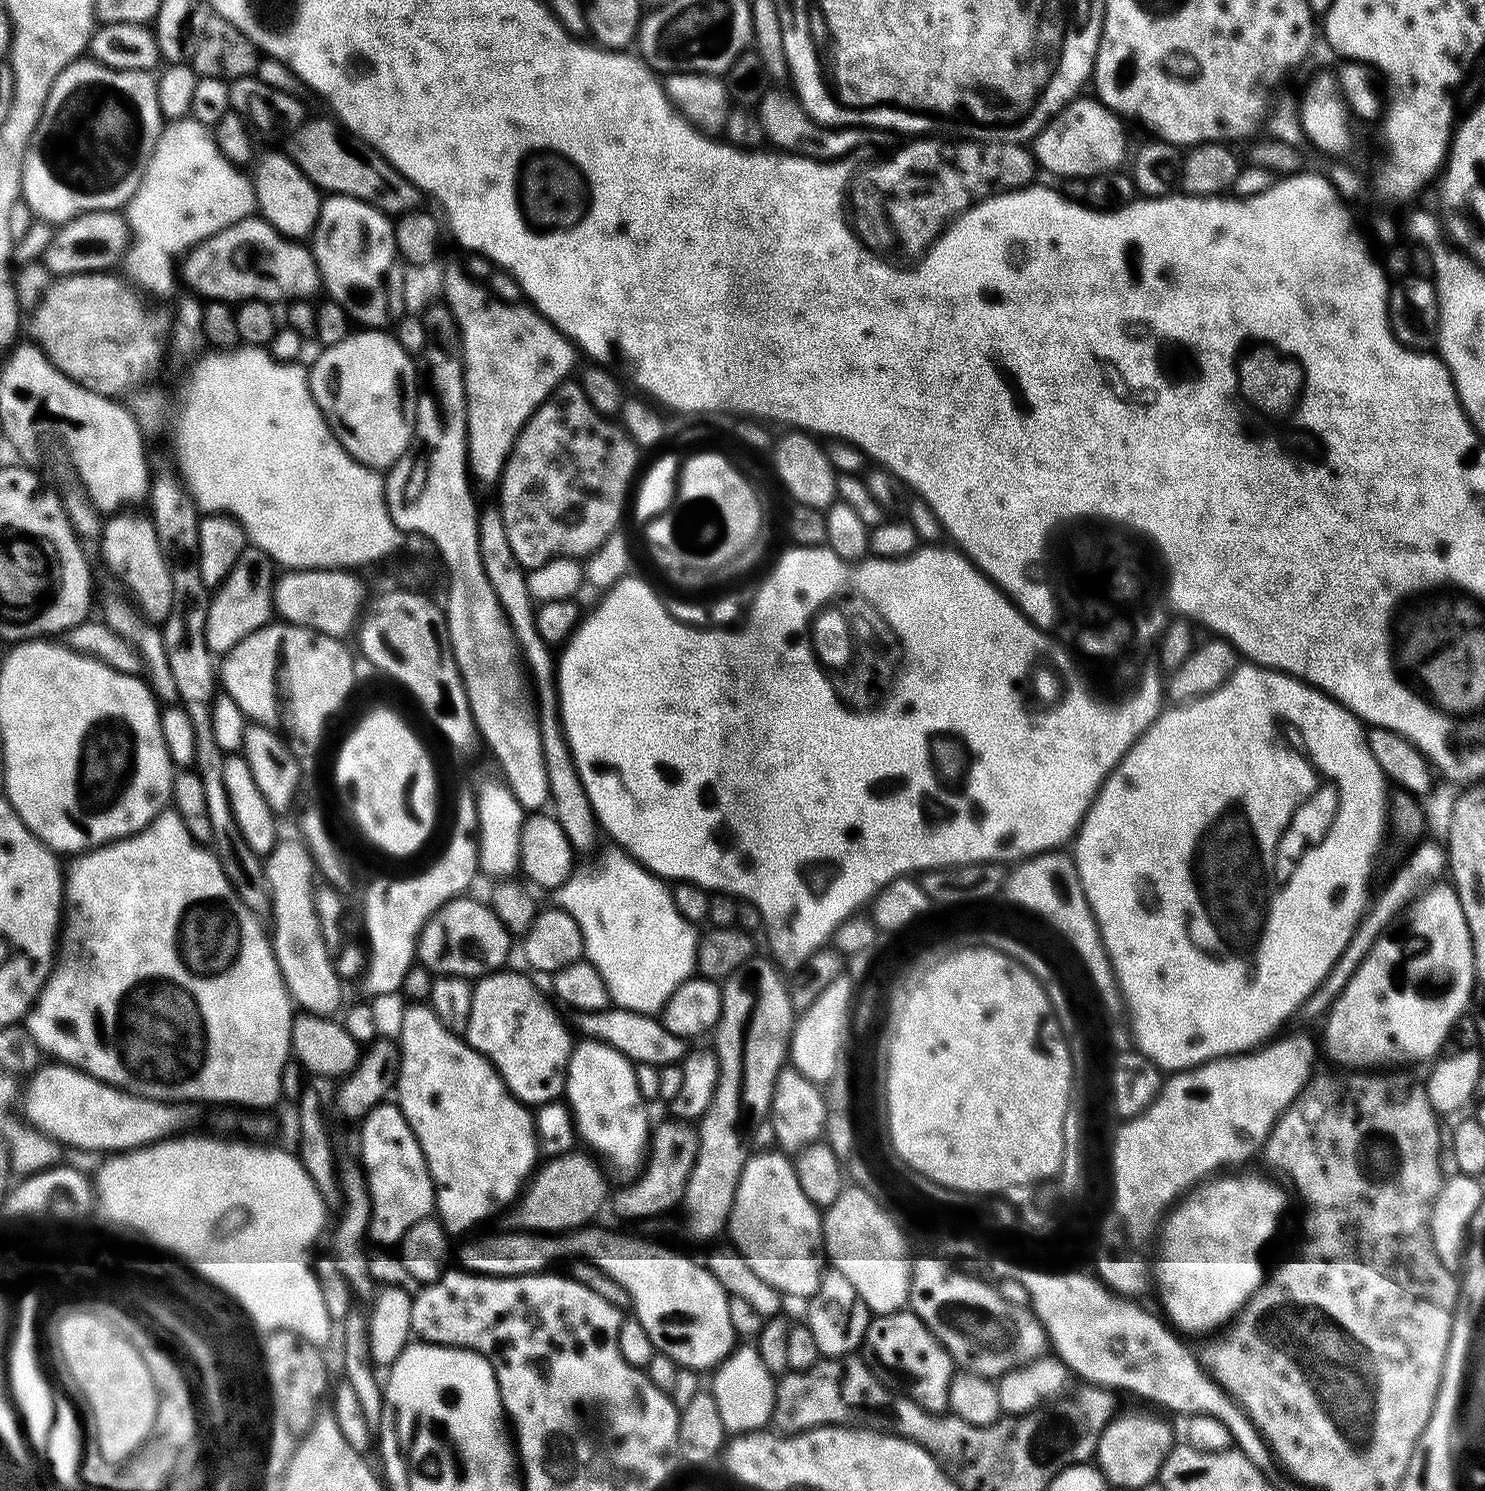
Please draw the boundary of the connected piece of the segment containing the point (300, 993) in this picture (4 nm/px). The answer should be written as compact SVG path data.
M281 839L266 860L268 885L272 891L271 919L276 920L276 929L270 932L270 943L289 996L305 1013L328 1018L340 1004L342 981L336 974L329 948L324 945L316 916L312 855L305 843L296 840Z

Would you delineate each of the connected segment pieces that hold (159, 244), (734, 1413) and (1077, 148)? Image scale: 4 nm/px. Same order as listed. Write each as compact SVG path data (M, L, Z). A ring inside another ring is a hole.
M193 118L165 123L140 188L126 205L131 240L130 250L124 253L122 268L128 271L127 279L145 293L166 295L175 286L176 280L178 284L178 258L183 257L189 248L201 244L207 236L253 215L256 208L256 190L253 181L249 177L247 180L244 175L241 169L224 157L209 125L200 124Z
M744 1342L733 1348L731 1354L716 1365L711 1376L710 1391L722 1417L725 1433L759 1432L771 1421L776 1401L776 1380L774 1373L766 1370L766 1362L762 1362L758 1350L751 1343Z
M1073 98L1044 125L1031 141L1030 149L1037 165L1059 178L1082 176L1091 178L1104 172L1115 172L1129 155L1128 136L1124 133L1125 121L1099 99Z

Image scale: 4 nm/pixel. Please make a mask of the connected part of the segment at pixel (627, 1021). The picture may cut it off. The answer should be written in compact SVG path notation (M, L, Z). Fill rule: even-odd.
M609 1006L599 1012L582 1012L577 1015L578 1026L583 1035L590 1040L600 1040L624 1053L636 1064L677 1063L685 1055L686 1040L676 1037L664 1028L663 1023L655 1015L645 1014L639 1010L623 1006Z

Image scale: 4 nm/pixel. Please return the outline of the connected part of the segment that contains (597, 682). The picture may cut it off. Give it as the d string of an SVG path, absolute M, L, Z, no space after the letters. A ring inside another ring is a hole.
M827 546L823 552L792 552L792 556L784 556L784 560L780 560L780 568L776 568L776 576L770 577L768 584L764 584L764 592L760 592L760 600L756 600L756 609L752 611L750 630L745 630L739 634L729 634L728 636L683 632L678 625L672 624L672 619L669 616L664 616L664 611L658 607L660 598L657 591L652 588L650 583L642 580L636 574L625 576L624 579L612 585L601 596L604 597L601 598L600 605L589 616L587 613L579 621L575 631L572 632L563 647L559 649L561 652L558 652L558 663L554 668L554 688L558 693L560 725L564 728L564 737L572 751L578 774L582 778L582 786L586 786L586 794L589 796L589 802L592 804L599 827L603 831L605 828L616 839L613 841L623 848L632 859L637 860L649 872L665 881L689 880L692 884L709 889L713 893L727 894L733 898L739 898L741 901L752 903L760 911L763 927L766 931L768 930L768 944L772 947L773 954L776 955L776 958L774 957L775 963L784 970L785 968L802 969L816 952L821 951L827 945L824 944L827 940L829 943L833 939L836 928L842 921L848 919L857 910L863 909L860 907L864 903L865 907L879 893L880 889L891 884L893 880L899 880L915 873L920 864L928 864L935 870L966 864L991 864L995 861L1019 862L1025 858L1037 857L1041 853L1063 849L1063 844L1067 840L1069 843L1079 832L1085 814L1092 807L1092 801L1100 792L1100 788L1108 779L1108 775L1116 769L1121 757L1127 754L1135 741L1143 736L1145 730L1150 727L1153 720L1162 711L1162 705L1160 705L1162 684L1159 684L1156 680L1150 680L1152 678L1141 679L1135 687L1124 692L1122 698L1099 699L1093 693L1086 691L1082 682L1077 682L1075 677L1071 677L1069 659L1059 657L1064 648L1056 640L1050 638L1040 640L1040 629L1035 624L1024 624L1024 620L1020 620L1020 616L1016 616L1016 612L1012 612L1012 608L1008 608L1008 604L1004 604L1004 600L1000 600L1000 596L996 596L996 592L992 592L992 588L988 588L988 584L984 584L984 580L980 580L980 576L976 576L976 572L972 572L970 560L959 550L951 552L948 548L924 548L924 546L920 546L910 555L903 556L901 560L864 558L859 562L852 563L841 558L837 552L832 551ZM849 586L856 588L856 592L864 592L864 596L872 596L872 604L880 604L883 617L891 620L892 624L896 624L896 632L900 632L900 636L904 636L904 644L908 644L908 672L904 672L904 676L900 676L900 684L896 684L896 688L892 688L890 684L858 686L856 682L852 682L852 688L848 688L848 686L846 688L842 688L842 686L834 688L830 674L818 670L817 664L812 664L812 651L808 650L806 643L806 635L812 619L816 617L821 608L836 602L836 592L844 592L844 588L849 588Z

